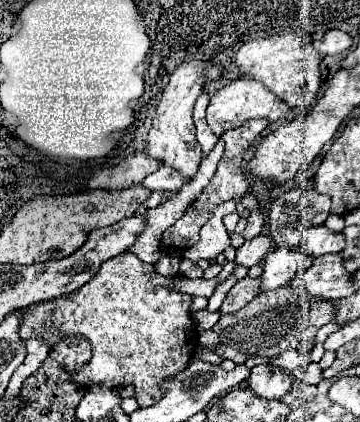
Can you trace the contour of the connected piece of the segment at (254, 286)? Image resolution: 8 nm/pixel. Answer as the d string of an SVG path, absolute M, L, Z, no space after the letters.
M244 277L240 279L226 295L220 313L236 313L238 309L242 309L246 303L250 303L256 295L260 293L260 281L258 279L250 279Z

